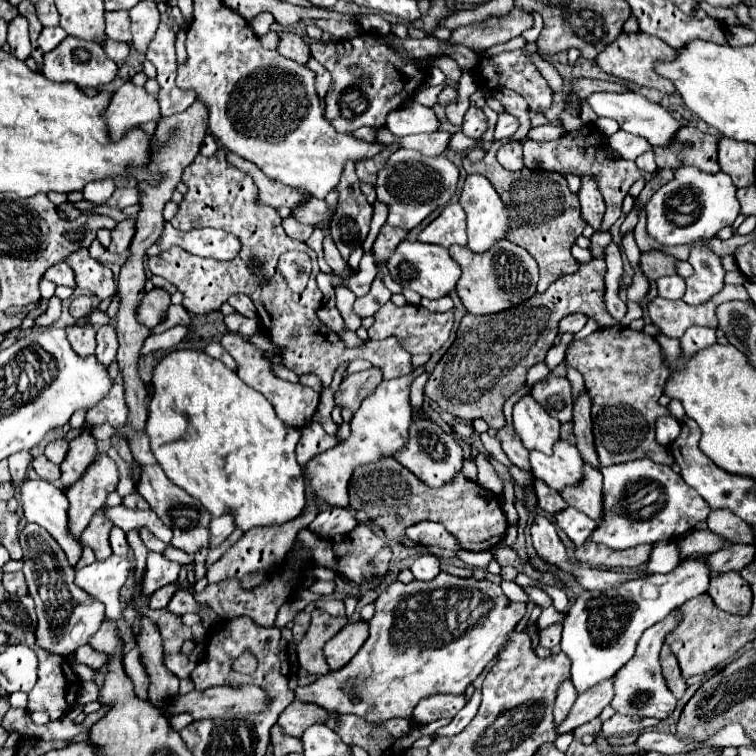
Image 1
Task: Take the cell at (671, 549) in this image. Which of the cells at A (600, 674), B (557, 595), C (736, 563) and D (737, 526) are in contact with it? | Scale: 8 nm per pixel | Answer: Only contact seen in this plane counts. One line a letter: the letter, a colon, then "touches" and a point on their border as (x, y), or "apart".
A: touches (665, 573)
B: apart
C: apart
D: apart

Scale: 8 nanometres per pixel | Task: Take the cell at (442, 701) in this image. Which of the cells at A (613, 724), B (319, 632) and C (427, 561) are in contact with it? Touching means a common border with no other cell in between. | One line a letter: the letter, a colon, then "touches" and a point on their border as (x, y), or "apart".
A: apart
B: apart
C: apart

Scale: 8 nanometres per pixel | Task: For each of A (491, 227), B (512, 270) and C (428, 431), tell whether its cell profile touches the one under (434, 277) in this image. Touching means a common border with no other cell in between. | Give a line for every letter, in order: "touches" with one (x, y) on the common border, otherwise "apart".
A: apart
B: touches (458, 264)
C: apart

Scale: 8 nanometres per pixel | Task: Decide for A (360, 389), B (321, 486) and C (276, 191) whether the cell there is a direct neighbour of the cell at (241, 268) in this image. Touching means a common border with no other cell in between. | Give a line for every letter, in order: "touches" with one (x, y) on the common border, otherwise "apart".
A: touches (380, 370)
B: touches (393, 378)
C: touches (252, 180)

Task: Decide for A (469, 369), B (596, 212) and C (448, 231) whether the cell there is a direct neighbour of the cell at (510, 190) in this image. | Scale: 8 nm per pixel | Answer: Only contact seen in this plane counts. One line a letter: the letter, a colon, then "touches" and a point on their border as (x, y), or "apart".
A: touches (558, 278)
B: touches (580, 209)
C: apart

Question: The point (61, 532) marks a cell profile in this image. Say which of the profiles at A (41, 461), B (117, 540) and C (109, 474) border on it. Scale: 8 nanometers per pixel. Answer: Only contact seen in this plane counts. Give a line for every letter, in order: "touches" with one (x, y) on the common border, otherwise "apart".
A: touches (47, 480)
B: apart
C: touches (67, 518)

